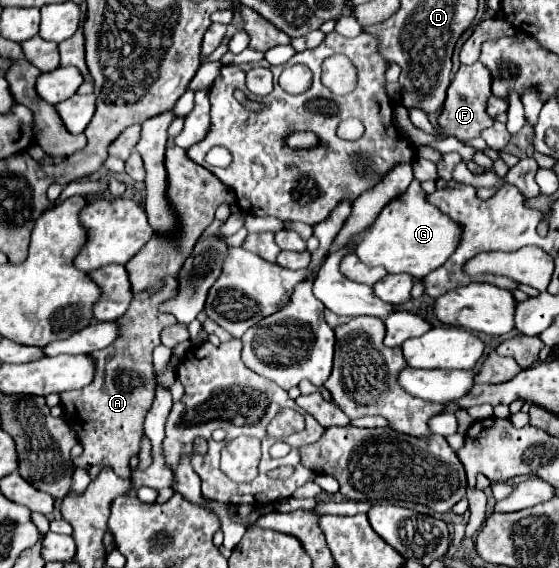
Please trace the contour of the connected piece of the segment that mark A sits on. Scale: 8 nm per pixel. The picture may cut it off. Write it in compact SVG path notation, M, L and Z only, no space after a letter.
M177 275L165 281L161 293L137 293L121 321L121 337L97 353L91 353L97 365L97 377L79 391L61 393L63 415L71 427L77 429L77 439L83 445L83 453L73 461L75 467L83 467L95 479L103 467L113 467L119 477L129 477L129 459L139 453L139 441L143 435L143 419L155 397L153 377L153 349L161 343L159 333L163 325L161 303L177 293Z

